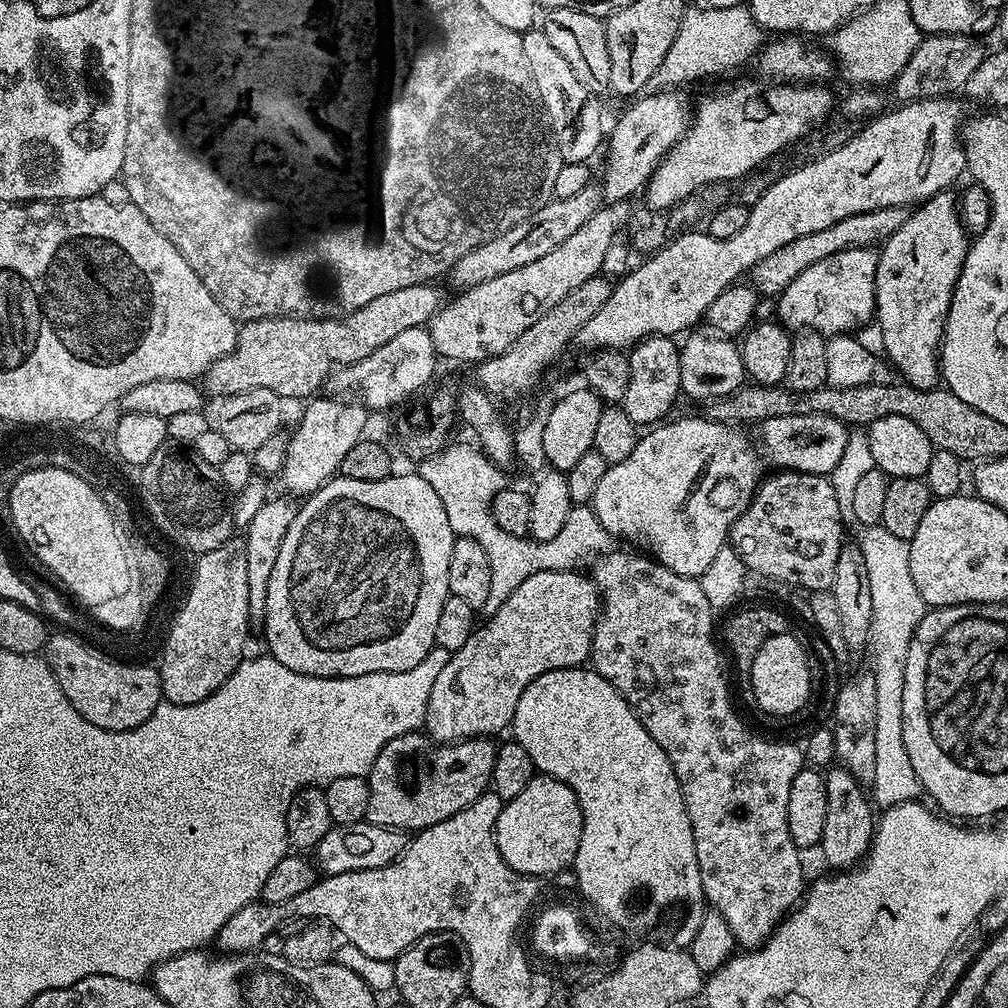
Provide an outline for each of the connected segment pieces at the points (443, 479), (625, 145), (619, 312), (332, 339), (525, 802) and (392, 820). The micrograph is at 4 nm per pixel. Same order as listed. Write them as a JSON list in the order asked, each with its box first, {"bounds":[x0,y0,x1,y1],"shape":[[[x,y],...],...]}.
[{"bounds":[414,443,613,617],"shape":[[[475,443],[451,444],[425,455],[428,457],[414,468],[414,472],[434,486],[434,494],[438,494],[442,501],[453,534],[474,538],[474,542],[486,550],[486,559],[490,562],[490,598],[486,598],[482,609],[485,617],[495,614],[502,602],[506,602],[506,598],[510,598],[510,594],[526,582],[526,578],[539,572],[566,572],[575,569],[576,563],[587,556],[599,558],[613,551],[613,536],[602,526],[602,522],[598,522],[588,506],[573,506],[558,536],[549,541],[506,534],[506,530],[494,522],[492,514],[492,499],[506,487],[505,469],[480,451]]]},{"bounds":[602,90,690,201],"shape":[[[652,90],[640,94],[616,120],[606,136],[608,157],[604,160],[604,184],[602,196],[605,201],[627,201],[636,191],[647,185],[652,171],[660,159],[684,136],[690,123],[690,104],[680,90]]]},{"bounds":[575,98,966,350],"shape":[[[937,98],[904,102],[896,107],[900,108],[869,119],[861,127],[865,128],[857,136],[856,133],[849,135],[842,147],[825,151],[825,156],[786,173],[777,184],[769,183],[764,195],[749,207],[746,227],[739,234],[731,238],[714,238],[704,230],[684,230],[657,252],[651,253],[641,268],[633,267],[619,277],[610,298],[606,298],[606,306],[598,309],[594,318],[582,326],[575,343],[581,344],[584,350],[628,350],[646,336],[675,337],[676,332],[687,333],[699,325],[696,324],[699,320],[701,323],[705,319],[710,302],[714,302],[722,290],[737,283],[743,272],[744,275],[751,273],[753,266],[762,262],[766,254],[774,254],[778,246],[786,246],[786,242],[794,242],[794,238],[802,238],[802,234],[826,230],[826,226],[842,222],[842,218],[850,218],[854,214],[886,206],[916,206],[931,196],[951,189],[951,184],[966,172],[964,149],[958,139],[958,121],[961,119],[959,102],[956,98]]]},{"bounds":[203,283,442,401],"shape":[[[431,283],[415,284],[382,294],[382,298],[374,298],[374,302],[354,310],[347,318],[291,315],[249,320],[237,331],[234,350],[218,358],[204,373],[203,391],[215,398],[259,388],[275,392],[285,401],[315,397],[336,369],[374,354],[378,346],[386,346],[402,330],[425,327],[442,307],[442,299],[432,287]]]},{"bounds":[495,774,584,878],"shape":[[[537,774],[533,776],[530,786],[526,786],[526,790],[518,794],[518,798],[504,801],[504,809],[498,814],[495,827],[496,845],[502,858],[515,872],[533,878],[552,878],[557,872],[571,869],[575,865],[583,825],[584,815],[578,806],[574,790],[570,790],[570,786],[566,786],[561,780],[555,780],[553,776]]]},{"bounds":[366,730,497,830],"shape":[[[420,730],[395,736],[390,742],[386,742],[366,777],[370,786],[368,823],[383,828],[419,830],[458,814],[458,810],[466,810],[466,806],[470,806],[482,793],[489,791],[497,750],[497,745],[492,743],[491,739],[477,738],[457,740],[455,744],[441,744]]]}]

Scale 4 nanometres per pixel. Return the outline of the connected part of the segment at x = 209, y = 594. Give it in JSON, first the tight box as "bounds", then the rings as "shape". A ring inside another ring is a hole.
{"bounds":[158,539,250,704],"shape":[[[243,539],[227,540],[209,552],[199,553],[192,570],[188,595],[183,597],[171,628],[162,640],[164,653],[160,656],[158,671],[160,691],[163,699],[170,704],[193,704],[210,698],[234,674],[234,670],[245,659],[244,647],[248,644],[248,624],[250,625],[250,585],[246,579],[246,546]]]}

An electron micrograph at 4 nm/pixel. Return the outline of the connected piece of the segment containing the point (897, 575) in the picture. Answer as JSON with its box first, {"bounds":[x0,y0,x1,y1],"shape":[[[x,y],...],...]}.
{"bounds":[858,524,926,809],"shape":[[[869,524],[861,527],[859,531],[858,545],[865,559],[873,602],[873,622],[869,630],[868,644],[870,649],[872,648],[870,671],[874,678],[874,706],[878,709],[878,714],[874,714],[875,773],[870,783],[870,796],[877,805],[880,803],[881,809],[885,809],[898,806],[902,802],[919,801],[922,796],[918,774],[914,774],[910,754],[906,754],[906,742],[902,739],[902,686],[906,674],[906,654],[910,650],[914,630],[918,630],[922,622],[926,605],[922,594],[918,594],[918,586],[914,586],[914,578],[910,578],[908,541],[890,534],[890,530],[886,530],[880,524]]]}

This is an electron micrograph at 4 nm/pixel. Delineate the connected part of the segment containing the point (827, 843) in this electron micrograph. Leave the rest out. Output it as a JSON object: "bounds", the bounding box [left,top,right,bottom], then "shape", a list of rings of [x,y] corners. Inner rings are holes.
{"bounds":[819,766,876,870],"shape":[[[834,766],[825,773],[826,819],[819,849],[834,870],[850,870],[863,860],[871,848],[876,816],[865,787],[844,767]]]}

